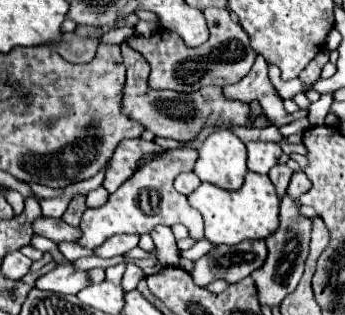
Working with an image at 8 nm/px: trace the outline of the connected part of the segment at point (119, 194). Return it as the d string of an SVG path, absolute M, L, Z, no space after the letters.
M173 149L167 151L161 159L149 161L145 167L137 169L131 179L127 179L115 193L109 195L107 203L97 207L97 209L87 209L83 213L83 219L79 223L81 237L75 241L81 247L95 249L99 247L105 239L117 235L117 233L149 233L153 231L155 225L175 225L181 223L189 229L189 235L193 239L203 239L203 219L199 211L195 211L185 195L179 195L173 187L173 179L183 173L191 171L197 161L197 151L195 149Z

